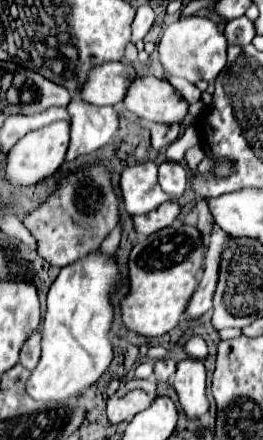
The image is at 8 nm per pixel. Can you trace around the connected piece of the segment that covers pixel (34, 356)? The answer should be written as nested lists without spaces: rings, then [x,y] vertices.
[[[35,331],[21,347],[21,353],[19,353],[19,365],[23,365],[25,369],[33,369],[39,361],[39,331]]]

